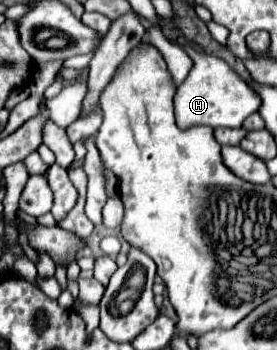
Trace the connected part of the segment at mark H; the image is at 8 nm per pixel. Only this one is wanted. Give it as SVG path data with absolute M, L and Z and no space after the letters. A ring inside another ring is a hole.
M189 52L193 68L175 94L175 120L179 128L209 126L209 128L239 128L243 120L259 110L261 100L249 84L237 76L221 58Z

